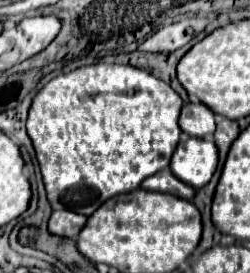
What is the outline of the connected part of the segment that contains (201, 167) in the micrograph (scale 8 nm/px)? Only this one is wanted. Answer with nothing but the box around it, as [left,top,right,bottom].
[171,137,217,189]

